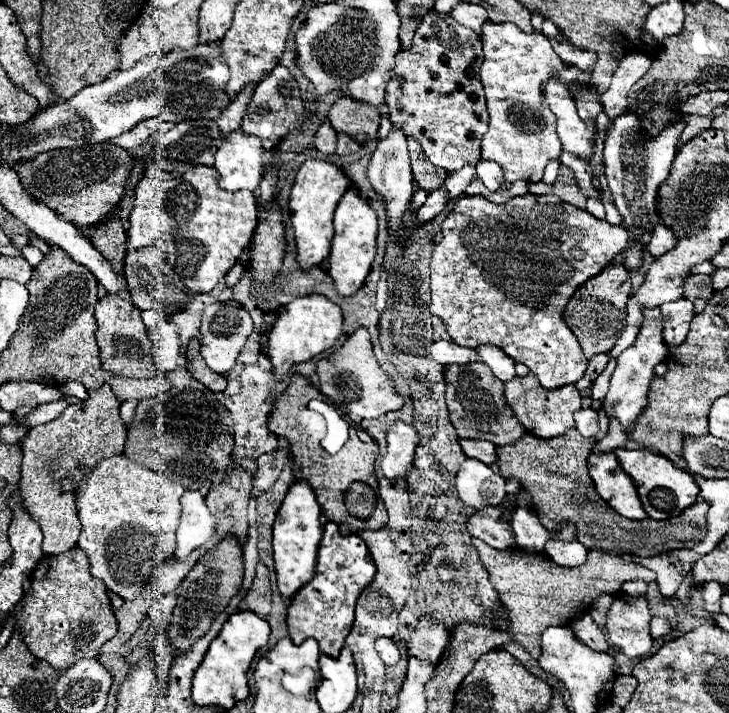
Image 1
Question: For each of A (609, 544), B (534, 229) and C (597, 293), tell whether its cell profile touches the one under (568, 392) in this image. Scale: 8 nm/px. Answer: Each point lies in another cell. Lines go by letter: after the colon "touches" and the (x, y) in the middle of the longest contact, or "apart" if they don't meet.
A: touches (548, 438)
B: touches (548, 389)
C: apart

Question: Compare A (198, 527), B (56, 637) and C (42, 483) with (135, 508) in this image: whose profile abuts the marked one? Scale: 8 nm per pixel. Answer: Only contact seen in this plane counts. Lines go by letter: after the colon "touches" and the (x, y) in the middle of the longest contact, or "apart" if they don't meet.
A: touches (178, 523)
B: touches (90, 571)
C: touches (80, 488)

